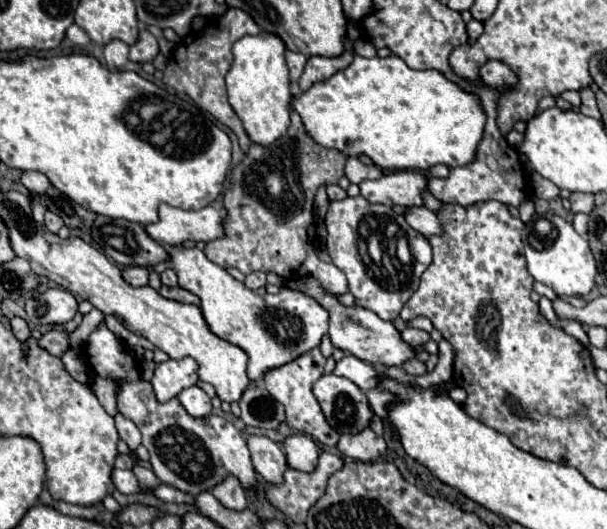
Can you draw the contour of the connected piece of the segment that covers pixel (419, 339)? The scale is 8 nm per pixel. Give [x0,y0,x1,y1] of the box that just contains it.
[401,328,431,348]

